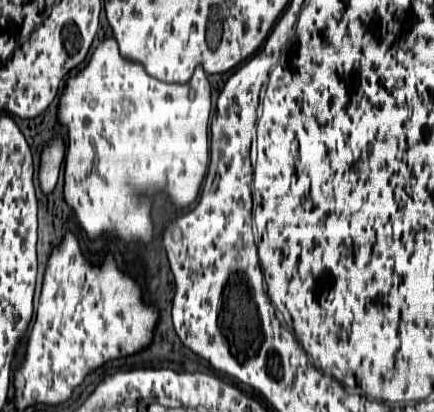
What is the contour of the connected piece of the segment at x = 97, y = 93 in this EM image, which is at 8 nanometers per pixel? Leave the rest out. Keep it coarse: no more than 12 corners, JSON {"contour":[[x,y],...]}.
{"contour":[[105,38],[65,80],[63,200],[89,240],[153,244],[197,200],[203,66],[165,84]]}

